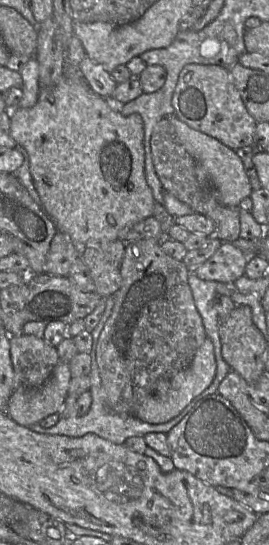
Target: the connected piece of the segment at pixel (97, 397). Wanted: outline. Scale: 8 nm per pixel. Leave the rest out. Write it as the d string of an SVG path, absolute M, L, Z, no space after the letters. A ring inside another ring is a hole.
M113 295L108 296L104 299L104 305L105 310L102 314L101 319L99 320L97 326L92 330L91 336L92 336L92 348L89 353L91 357L91 373L90 373L90 392L92 396L92 404L87 414L80 416L74 416L74 417L62 417L60 416L59 421L57 424L50 428L44 428L39 423L38 424L32 424L28 426L32 431L38 432L38 433L45 433L49 435L64 435L68 437L82 437L88 433L96 434L99 437L106 439L114 444L118 445L125 445L125 441L134 436L140 436L143 437L147 433L152 432L161 432L167 434L176 424L178 424L202 399L205 397L214 394L217 392L218 387L222 380L225 378L225 376L231 371L230 366L227 364L227 362L223 359L222 353L221 353L221 341L219 336L219 328L218 328L218 321L214 321L214 327L216 328L216 333L218 337L218 344L216 345L213 343L214 347L214 355L216 360L216 373L215 377L212 381L212 383L197 397L195 397L183 410L180 414L178 414L176 417L171 419L170 421L166 423L161 424L151 424L148 422L143 422L139 419L137 419L135 416L132 415L126 415L126 414L118 414L115 413L110 409L110 407L107 405L105 400L105 390L102 387L101 377L99 375L99 368L96 361L96 347L98 342L98 337L100 335L100 332L102 331L107 319L110 317L113 306L114 306L114 300Z

